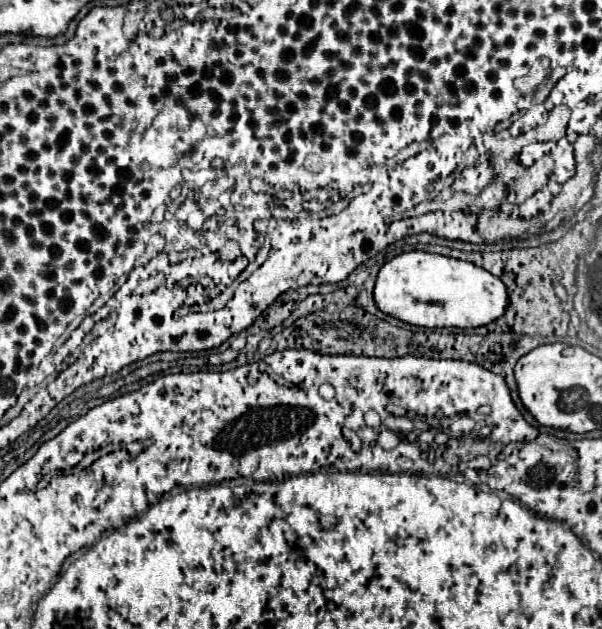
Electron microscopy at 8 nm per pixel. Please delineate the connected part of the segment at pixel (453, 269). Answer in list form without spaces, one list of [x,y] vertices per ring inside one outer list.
[[[421,250],[403,252],[387,260],[375,282],[375,304],[381,312],[423,328],[477,328],[503,316],[507,306],[505,284],[491,272],[449,256]]]

